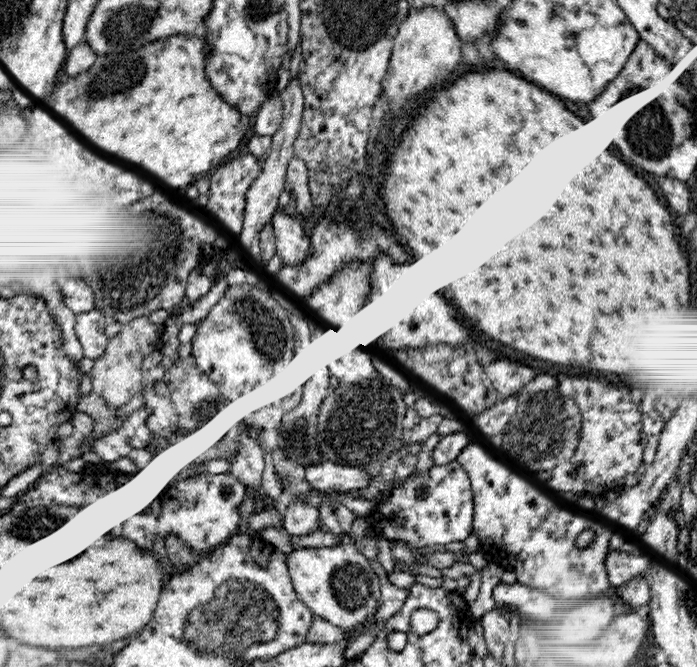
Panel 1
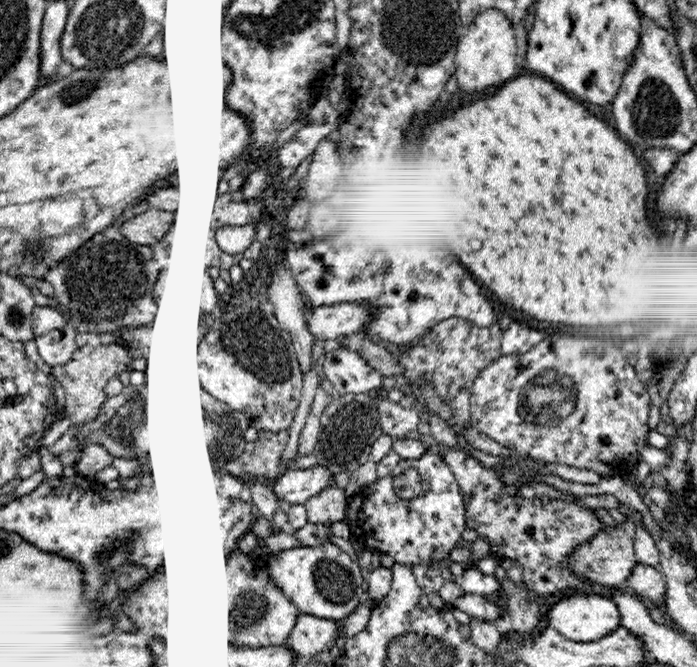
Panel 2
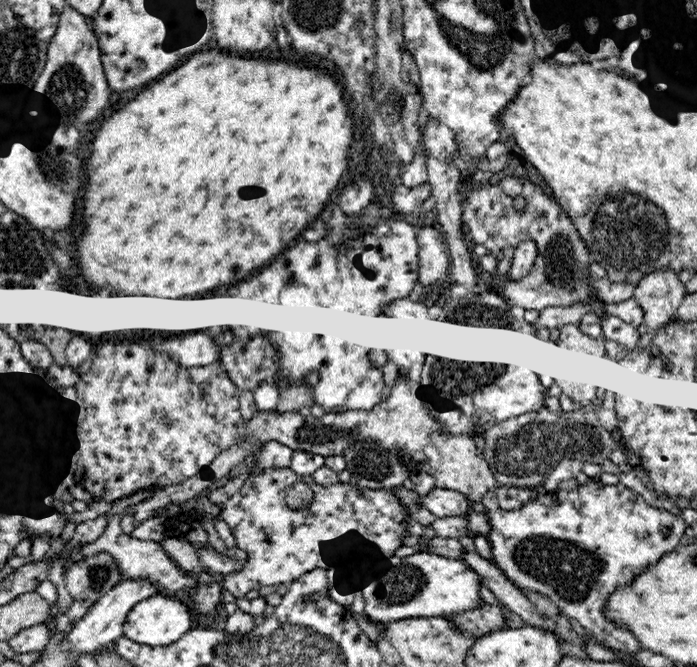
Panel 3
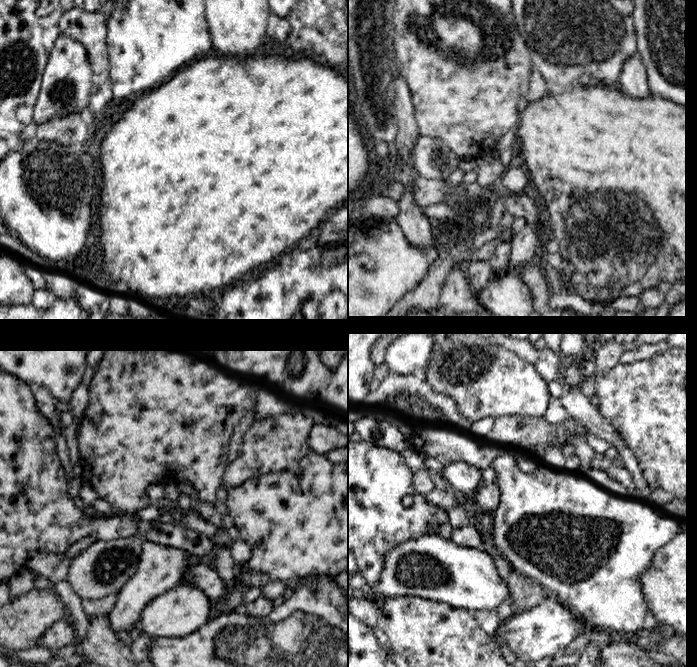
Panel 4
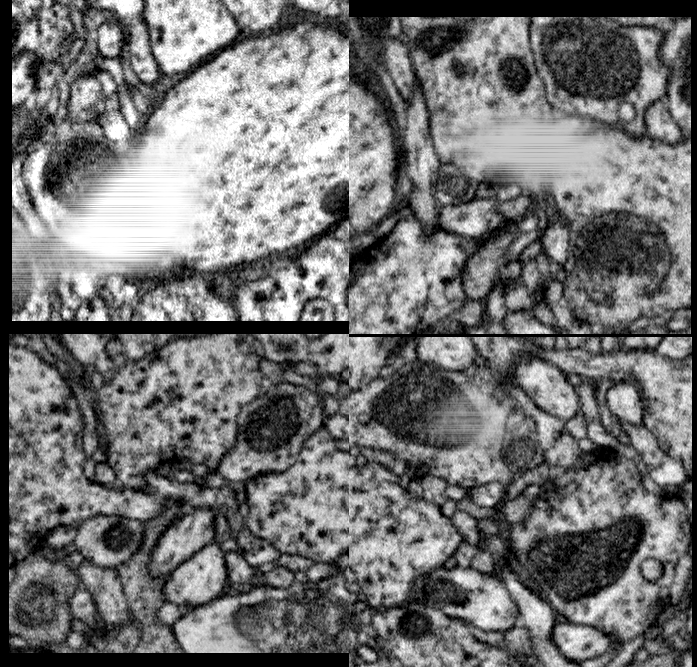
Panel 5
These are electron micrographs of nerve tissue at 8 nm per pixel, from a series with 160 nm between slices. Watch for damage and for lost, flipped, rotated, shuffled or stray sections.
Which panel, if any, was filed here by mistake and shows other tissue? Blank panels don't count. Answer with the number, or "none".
none

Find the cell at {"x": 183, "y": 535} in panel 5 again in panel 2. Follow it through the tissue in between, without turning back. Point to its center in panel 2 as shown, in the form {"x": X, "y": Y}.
{"x": 671, "y": 648}

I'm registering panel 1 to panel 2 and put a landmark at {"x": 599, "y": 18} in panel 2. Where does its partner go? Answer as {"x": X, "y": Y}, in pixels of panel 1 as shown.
{"x": 568, "y": 13}

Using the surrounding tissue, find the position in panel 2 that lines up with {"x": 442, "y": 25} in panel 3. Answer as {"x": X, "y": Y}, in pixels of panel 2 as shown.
{"x": 285, "y": 47}

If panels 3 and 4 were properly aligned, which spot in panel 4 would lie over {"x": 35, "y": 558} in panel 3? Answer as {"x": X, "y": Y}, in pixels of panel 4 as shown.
{"x": 37, "y": 557}

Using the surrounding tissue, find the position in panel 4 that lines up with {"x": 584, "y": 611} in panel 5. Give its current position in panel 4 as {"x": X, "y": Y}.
{"x": 584, "y": 594}

